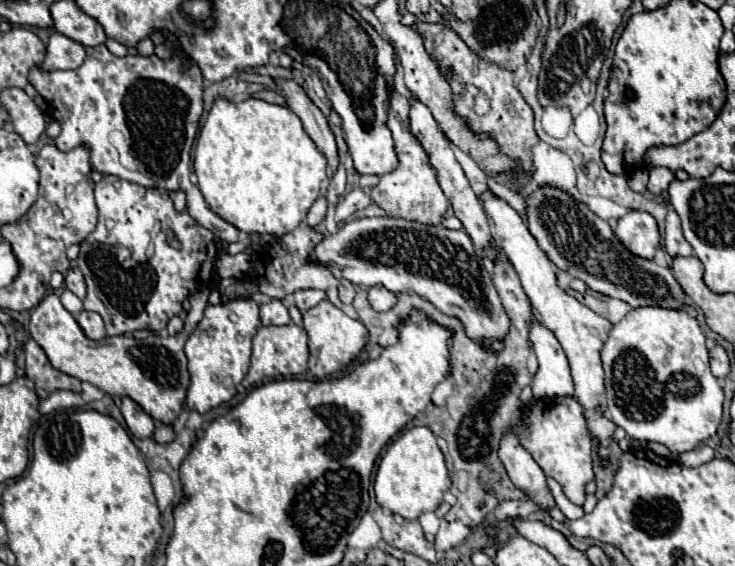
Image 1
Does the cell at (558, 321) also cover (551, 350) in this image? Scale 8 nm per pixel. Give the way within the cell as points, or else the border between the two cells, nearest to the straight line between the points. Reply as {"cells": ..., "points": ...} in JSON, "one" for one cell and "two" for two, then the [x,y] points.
{"cells":"two","points":[[538,318],[550,332],[553,332],[553,335],[561,343],[561,347],[565,350],[574,383]]}

